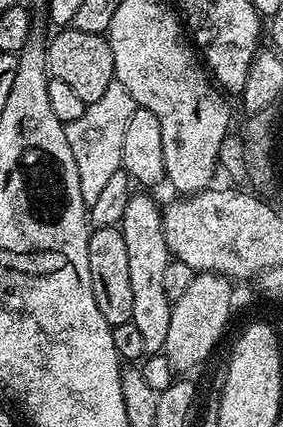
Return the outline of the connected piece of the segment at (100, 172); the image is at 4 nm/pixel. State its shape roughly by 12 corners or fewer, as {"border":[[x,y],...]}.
{"border":[[112,83],[66,122],[81,199],[97,203],[123,168],[133,95]]}

